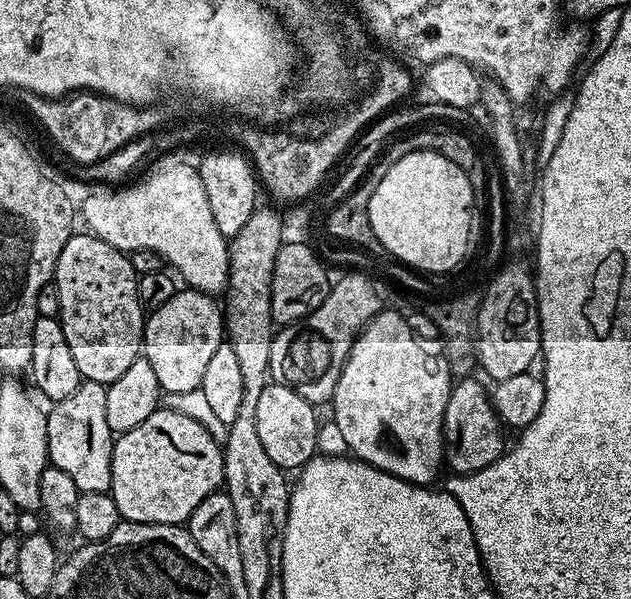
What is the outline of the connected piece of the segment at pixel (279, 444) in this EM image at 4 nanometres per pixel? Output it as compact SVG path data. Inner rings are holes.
M274 381L261 389L261 398L257 400L257 433L265 453L281 468L302 469L310 459L315 458L319 446L319 428L321 419L315 416L316 408L305 396L293 389Z

